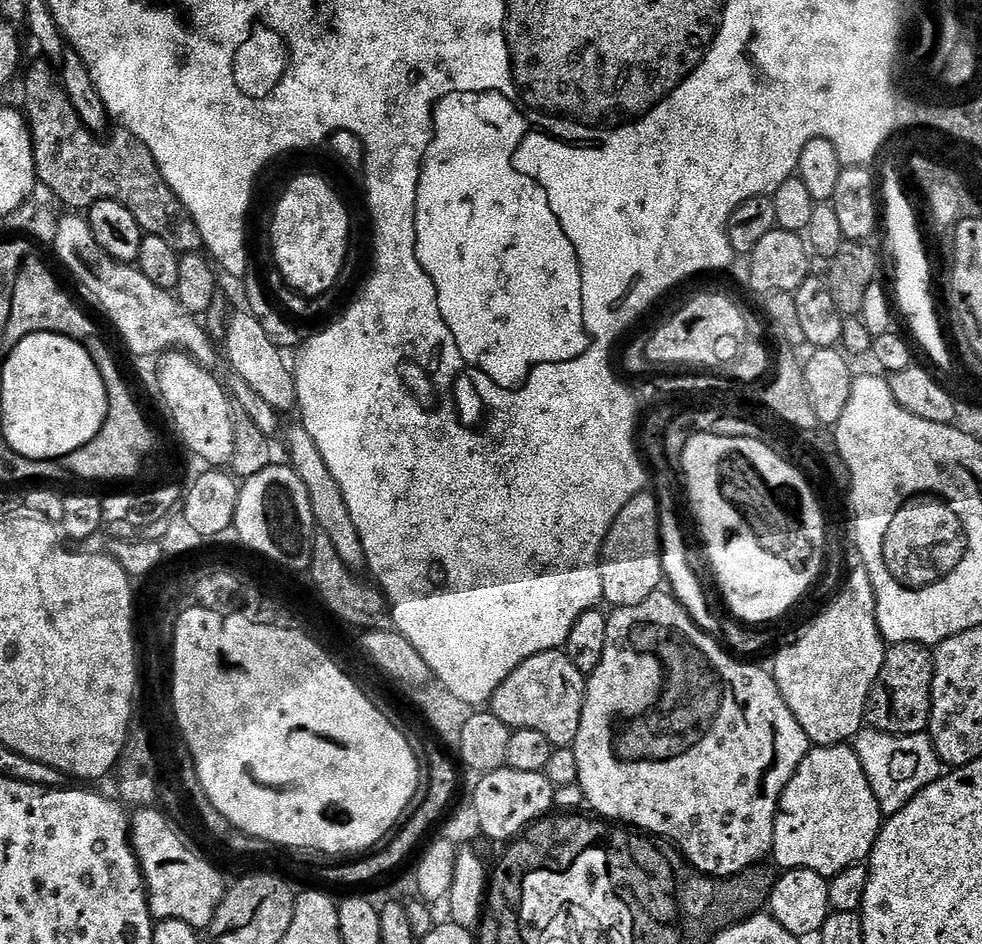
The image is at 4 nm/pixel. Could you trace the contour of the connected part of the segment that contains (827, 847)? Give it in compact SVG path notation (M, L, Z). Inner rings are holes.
M847 743L816 746L802 758L790 782L784 787L783 794L780 795L774 822L775 847L770 856L771 859L776 859L775 867L777 869L780 867L780 870L789 867L788 860L784 856L804 856L803 868L821 874L827 873L827 860L832 864L840 860L840 868L848 870L856 866L859 860L861 863L871 856L872 848L880 836L881 827L880 803L876 800L874 790L866 778L866 772L862 770L862 762L858 758L855 747Z

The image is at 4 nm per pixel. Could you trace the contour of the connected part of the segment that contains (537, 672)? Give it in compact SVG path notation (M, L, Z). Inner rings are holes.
M553 650L532 656L523 660L515 670L492 693L490 710L502 723L515 730L529 728L538 730L538 734L546 734L553 746L568 746L578 734L578 726L584 709L584 693L586 691L586 676L570 662L570 658L563 651Z

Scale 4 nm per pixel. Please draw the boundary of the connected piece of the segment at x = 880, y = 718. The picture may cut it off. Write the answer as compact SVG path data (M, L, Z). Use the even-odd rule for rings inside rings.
M922 644L891 645L884 655L880 675L868 692L864 708L865 725L891 736L914 736L927 731L931 708L932 682L935 678L933 653Z

